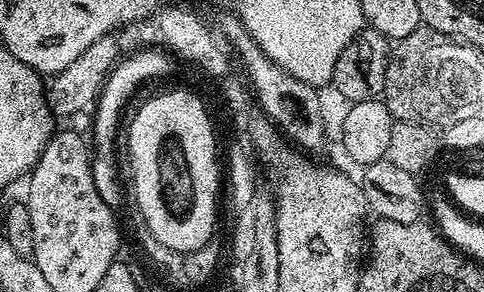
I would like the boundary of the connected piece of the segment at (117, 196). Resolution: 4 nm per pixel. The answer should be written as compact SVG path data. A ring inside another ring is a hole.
M139 49L136 53L129 54L128 57L126 54L108 74L103 92L93 109L93 114L95 113L95 141L93 137L91 158L93 187L97 187L97 195L105 199L107 206L116 211L124 208L123 185L115 178L115 161L111 156L115 153L115 132L119 129L119 116L123 113L123 101L129 100L146 81L151 81L154 77L167 77L174 71L175 65L177 66L176 58L170 52L159 49Z

